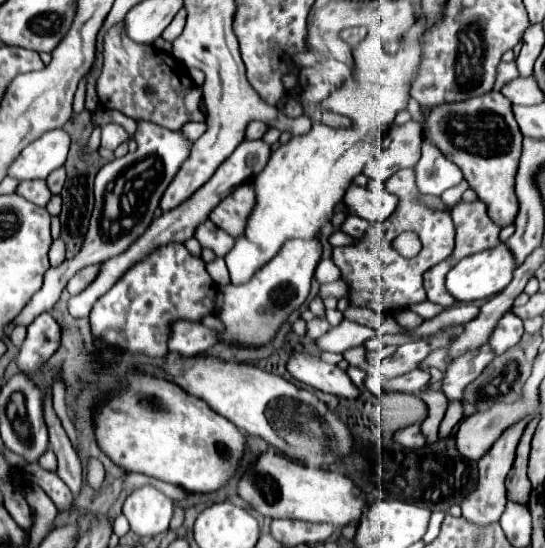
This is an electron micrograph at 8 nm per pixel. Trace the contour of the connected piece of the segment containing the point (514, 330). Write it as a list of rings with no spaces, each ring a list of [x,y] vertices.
[[[506,313],[506,315],[500,319],[498,327],[494,329],[492,339],[490,339],[488,345],[490,345],[490,349],[492,349],[494,355],[502,355],[504,351],[508,351],[510,347],[514,347],[514,345],[520,341],[522,333],[524,333],[522,321],[520,321],[516,315]]]

